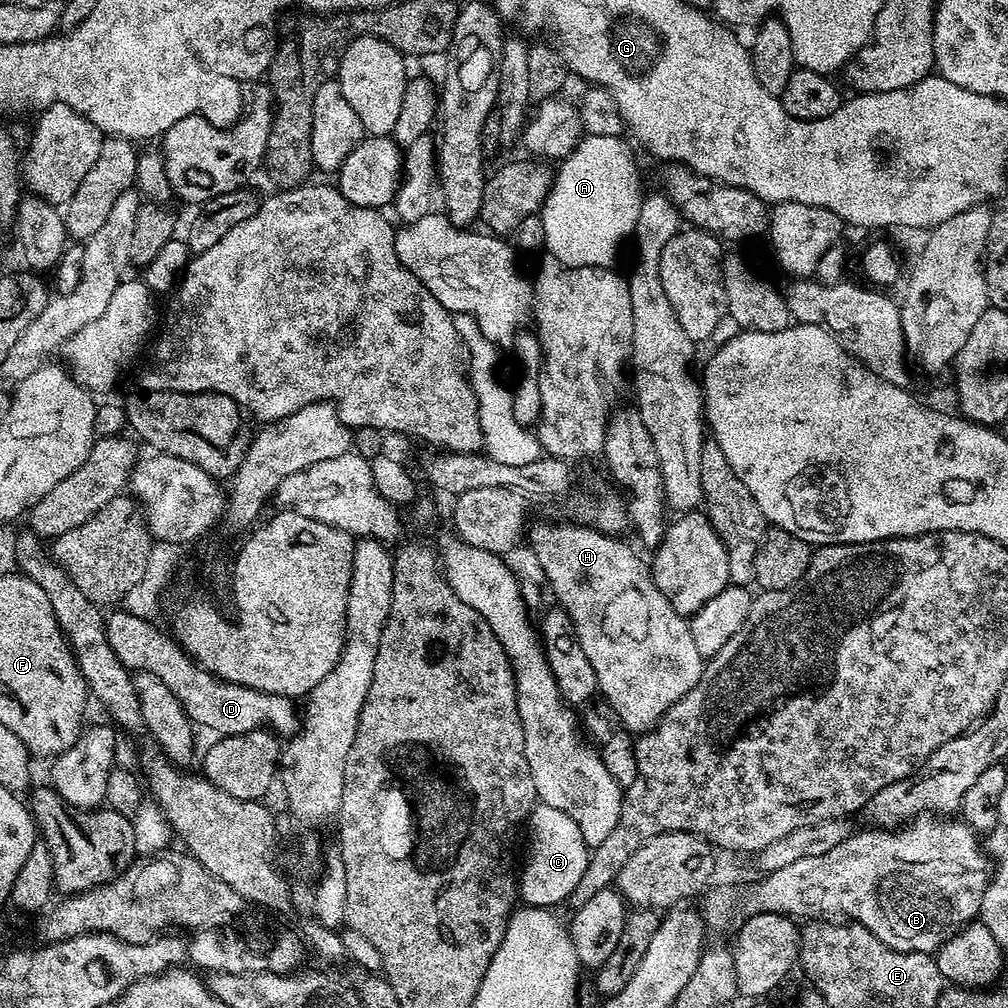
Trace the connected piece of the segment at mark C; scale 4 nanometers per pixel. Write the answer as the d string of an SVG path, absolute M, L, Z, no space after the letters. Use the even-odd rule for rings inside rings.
M541 803L532 809L527 828L532 841L528 844L528 861L518 872L519 899L534 908L551 909L552 904L564 904L588 865L590 849L584 843L582 830L578 830L578 822L574 822L570 814Z

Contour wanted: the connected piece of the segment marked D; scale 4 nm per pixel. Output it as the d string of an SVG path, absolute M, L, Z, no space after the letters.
M115 609L105 619L104 629L111 649L129 670L154 674L181 702L187 716L197 727L208 728L218 736L237 736L256 729L268 729L280 738L291 738L302 727L298 708L287 696L250 690L249 687L227 683L199 667L190 655L169 634L156 628L153 621Z

